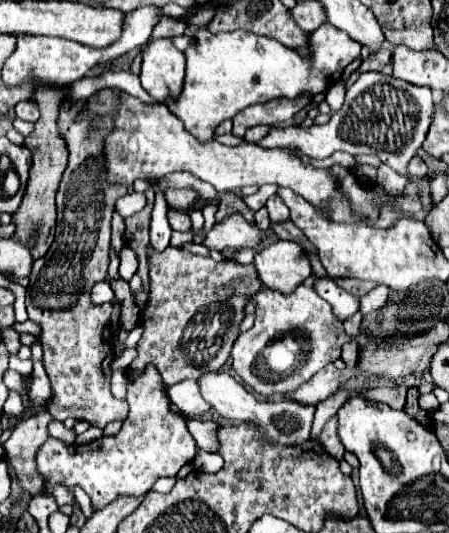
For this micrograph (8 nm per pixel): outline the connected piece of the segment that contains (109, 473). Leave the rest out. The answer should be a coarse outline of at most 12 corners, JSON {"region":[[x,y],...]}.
{"region":[[154,366],[128,380],[116,436],[46,440],[54,484],[80,484],[94,510],[146,494],[194,460],[186,418]]}

